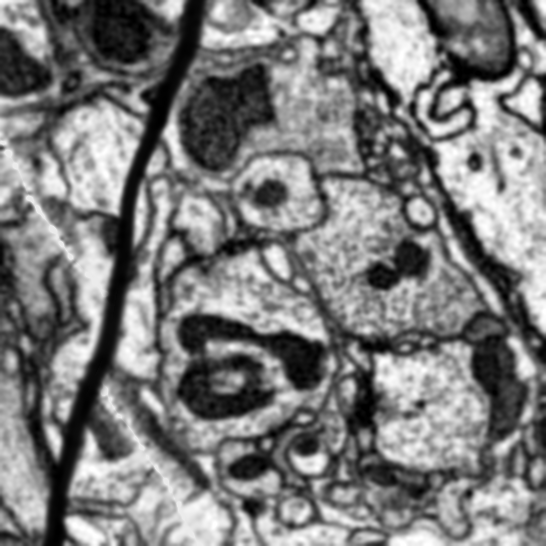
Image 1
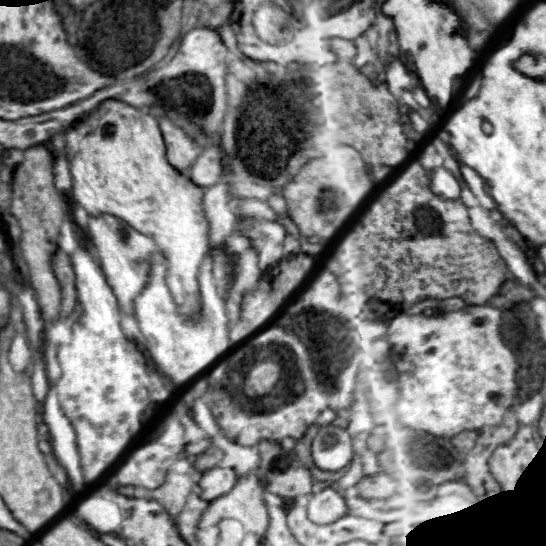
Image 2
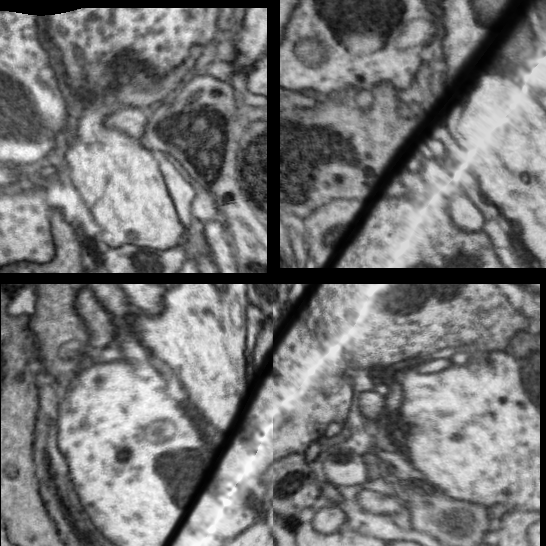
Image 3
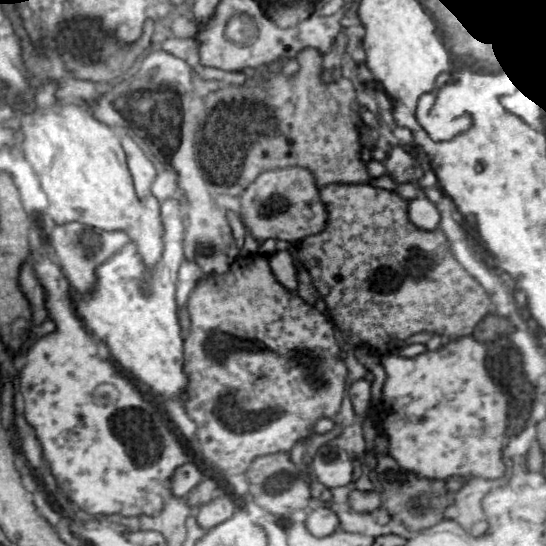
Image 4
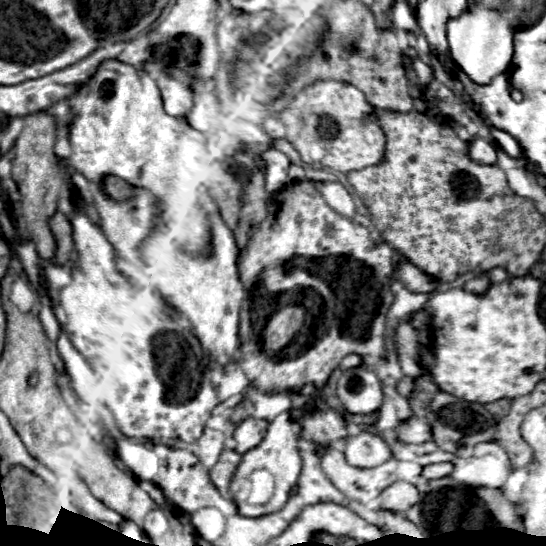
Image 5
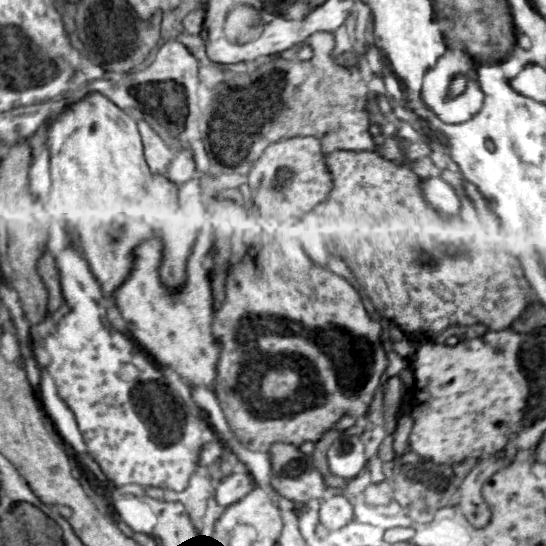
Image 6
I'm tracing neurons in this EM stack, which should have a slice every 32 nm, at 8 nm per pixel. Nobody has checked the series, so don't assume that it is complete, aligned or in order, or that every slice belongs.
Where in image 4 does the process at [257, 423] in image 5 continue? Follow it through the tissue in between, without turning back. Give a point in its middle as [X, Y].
[216, 512]

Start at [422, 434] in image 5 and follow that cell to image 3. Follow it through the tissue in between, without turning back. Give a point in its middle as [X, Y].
[373, 501]

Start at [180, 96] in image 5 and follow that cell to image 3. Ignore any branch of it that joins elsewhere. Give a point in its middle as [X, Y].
[183, 193]

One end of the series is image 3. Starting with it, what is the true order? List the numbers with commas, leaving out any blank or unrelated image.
3, 4, 1, 6, 2, 5

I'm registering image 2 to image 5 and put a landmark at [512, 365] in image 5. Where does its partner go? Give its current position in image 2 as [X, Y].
[477, 389]

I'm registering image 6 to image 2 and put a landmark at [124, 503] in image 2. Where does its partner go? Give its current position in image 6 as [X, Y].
[155, 503]

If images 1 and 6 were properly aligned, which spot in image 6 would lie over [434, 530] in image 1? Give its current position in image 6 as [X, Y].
[457, 520]

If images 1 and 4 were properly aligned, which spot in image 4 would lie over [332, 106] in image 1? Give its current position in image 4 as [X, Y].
[335, 114]

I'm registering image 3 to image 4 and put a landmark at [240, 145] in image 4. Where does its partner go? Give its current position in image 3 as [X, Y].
[308, 164]

